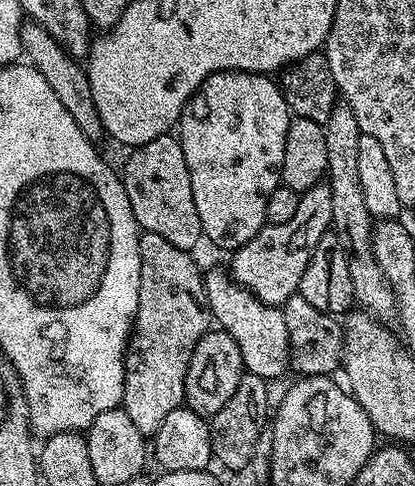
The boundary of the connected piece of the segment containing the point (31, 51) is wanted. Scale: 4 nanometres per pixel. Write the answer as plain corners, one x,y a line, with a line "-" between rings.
33,22
23,23
22,51
25,59
33,64
36,70
40,70
40,74
44,74
48,86
52,86
56,98
60,98
60,103
67,108
68,114
72,114
76,126
84,130
89,140
101,141
100,138
106,136
106,128
100,122
100,114
96,114
96,102
92,99
92,86
88,82
85,67
75,57
69,56
52,38
52,34
48,34
39,24

